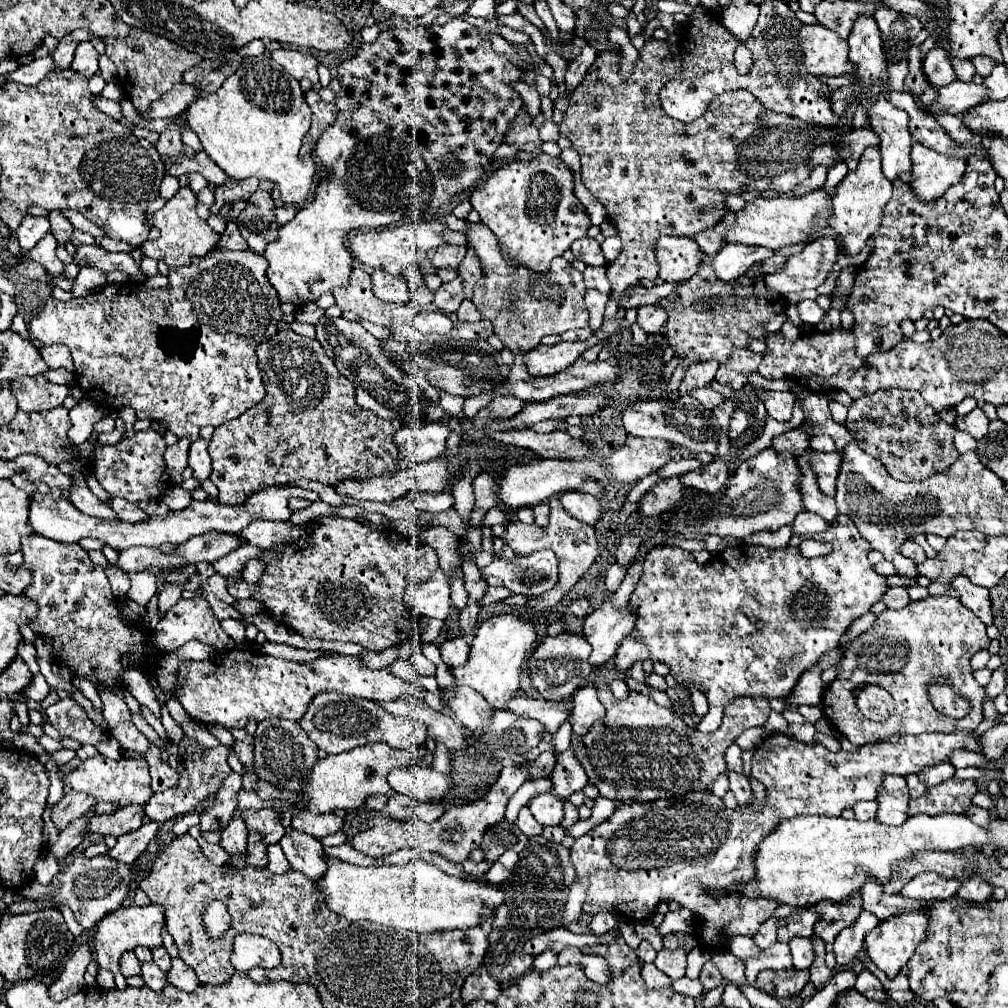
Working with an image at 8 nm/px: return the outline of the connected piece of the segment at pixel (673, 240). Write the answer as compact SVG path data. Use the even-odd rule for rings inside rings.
M664 235L656 243L656 259L660 267L660 279L680 283L690 279L708 255L698 247L692 237Z

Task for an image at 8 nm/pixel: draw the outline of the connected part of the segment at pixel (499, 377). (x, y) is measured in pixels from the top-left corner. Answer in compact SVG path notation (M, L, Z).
M392 337L380 341L382 353L386 357L394 359L396 365L408 373L408 375L422 375L428 379L430 385L452 393L460 397L474 397L484 391L492 391L496 385L502 385L508 379L510 367L502 363L500 353L492 349L490 343L486 341L466 341L466 339L452 339L452 337L442 337L442 343L424 343L424 345L414 345L414 343L400 343Z

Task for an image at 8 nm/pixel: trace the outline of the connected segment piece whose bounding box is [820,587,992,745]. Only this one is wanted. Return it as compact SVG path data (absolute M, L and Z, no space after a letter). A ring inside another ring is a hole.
M948 587L944 595L910 601L898 611L884 609L874 625L866 633L852 639L844 651L842 663L838 667L838 677L824 689L820 705L822 713L828 717L830 725L846 735L854 745L882 741L892 735L920 735L932 731L950 733L958 729L974 731L984 717L984 687L980 687L972 677L970 657L980 649L988 649L990 641L992 639L986 633L986 625L974 613L970 613L962 601L958 601L958 593L954 593L952 587ZM942 679L948 679L952 687L972 703L972 711L966 717L946 717L938 713L928 701L928 683ZM868 683L890 685L890 695L896 701L896 711L884 723L866 719L856 707L856 693Z

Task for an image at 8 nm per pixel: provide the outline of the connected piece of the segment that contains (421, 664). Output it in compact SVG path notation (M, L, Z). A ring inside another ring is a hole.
M422 653L410 655L410 661L412 661L414 669L416 669L420 675L434 675L434 673L436 673L436 665L434 665L430 659L426 659Z

